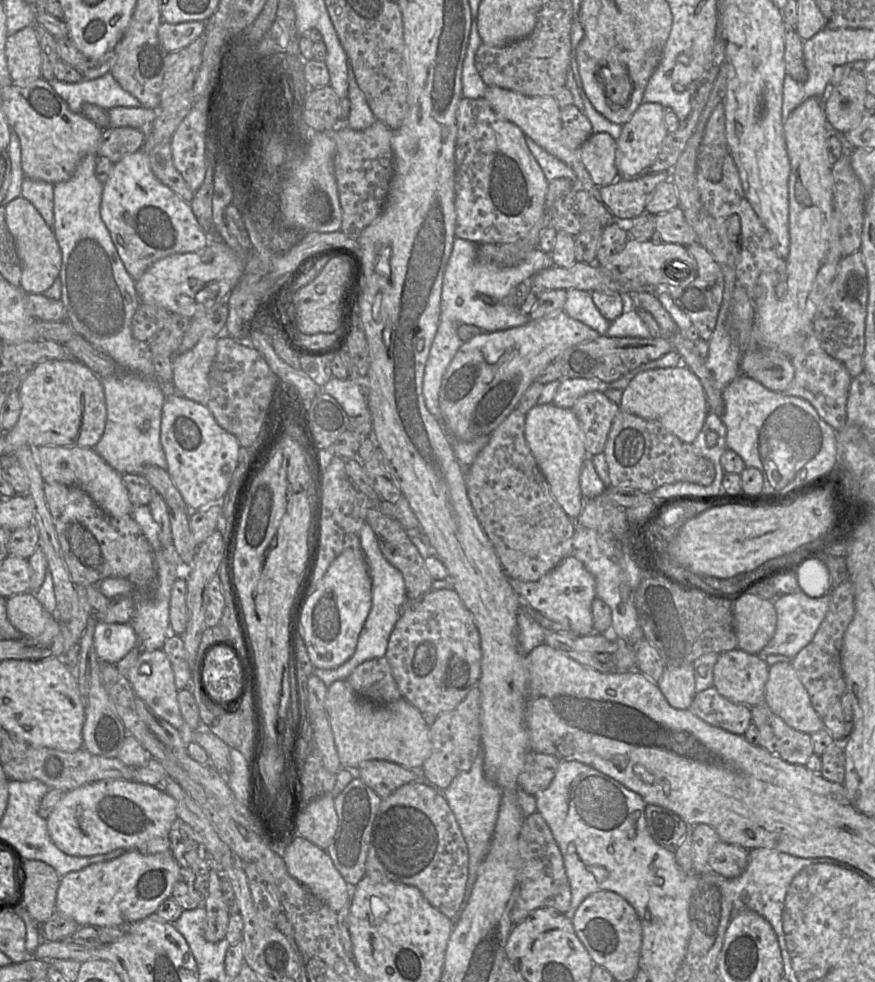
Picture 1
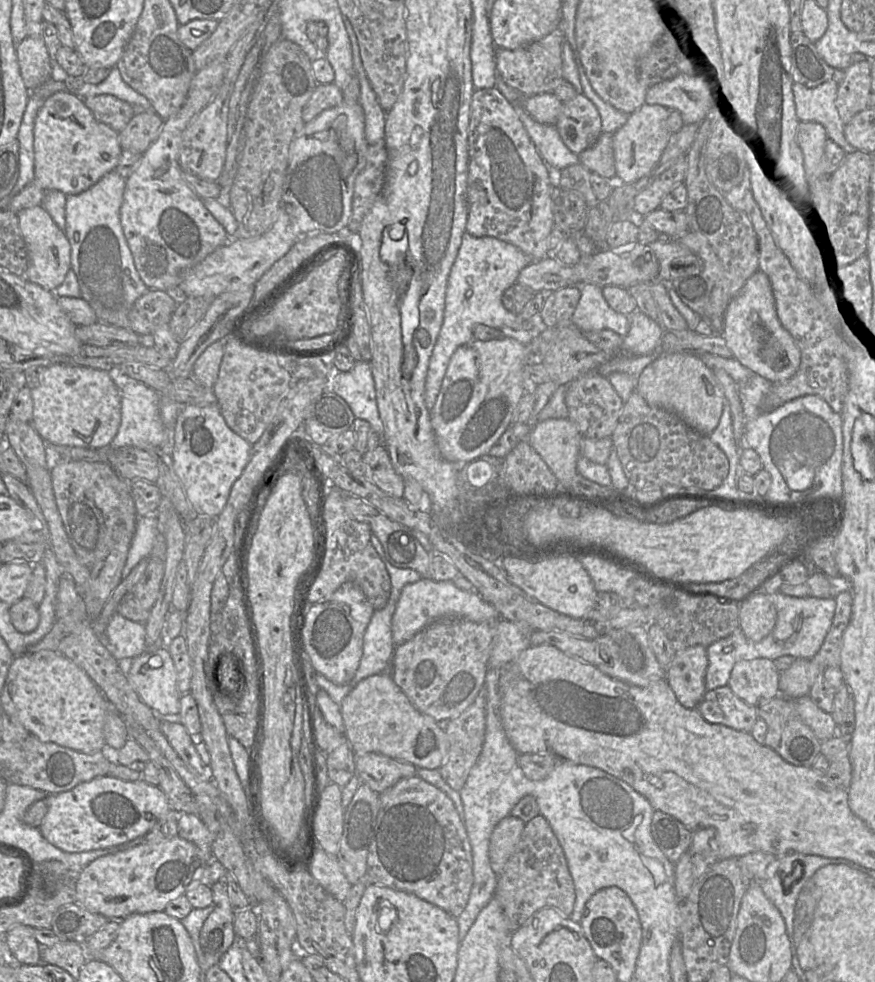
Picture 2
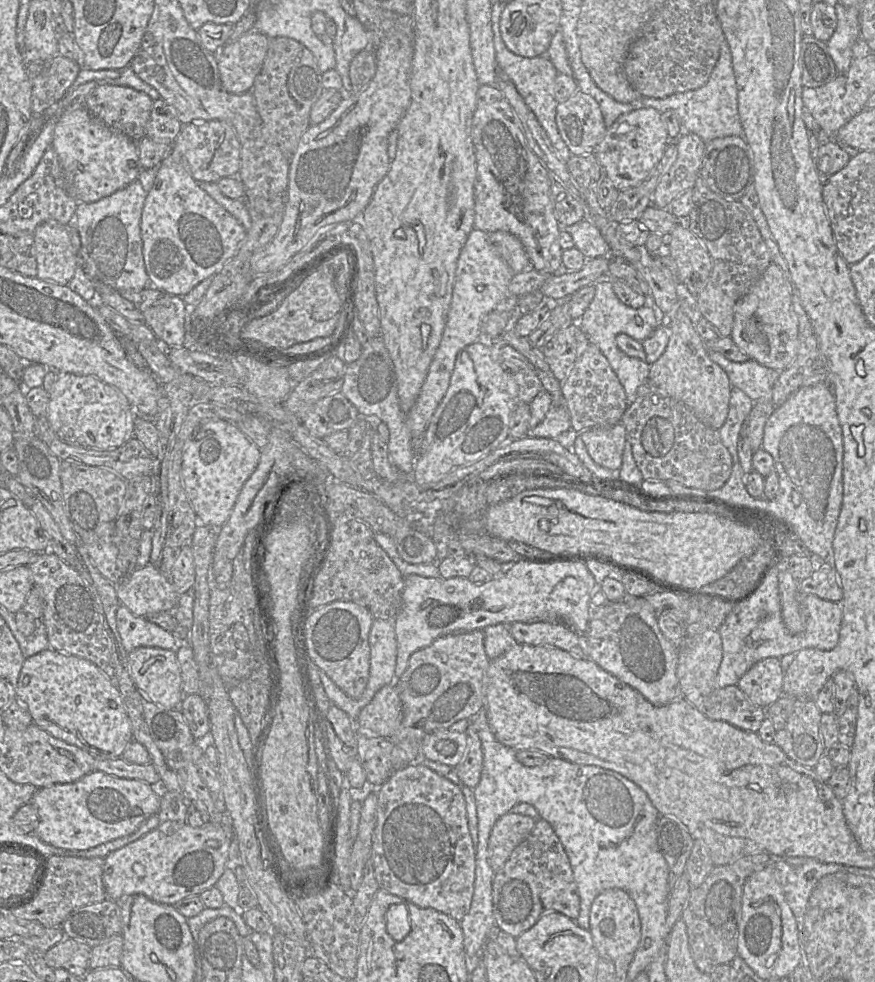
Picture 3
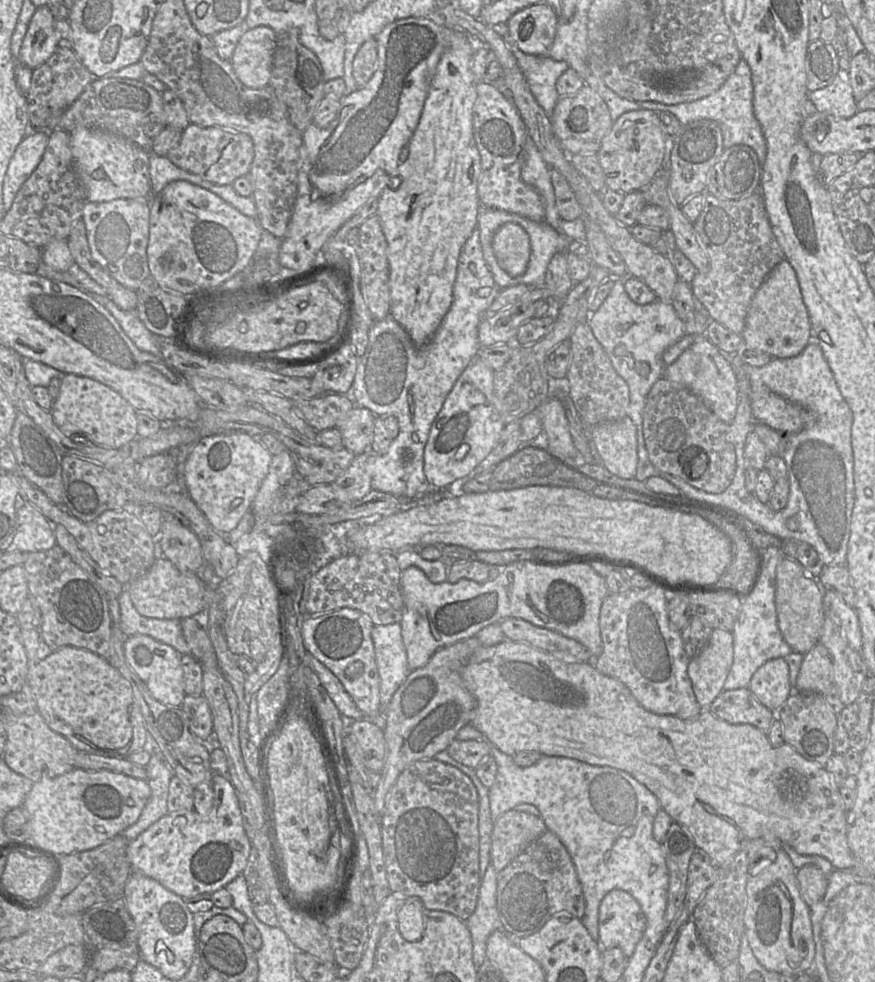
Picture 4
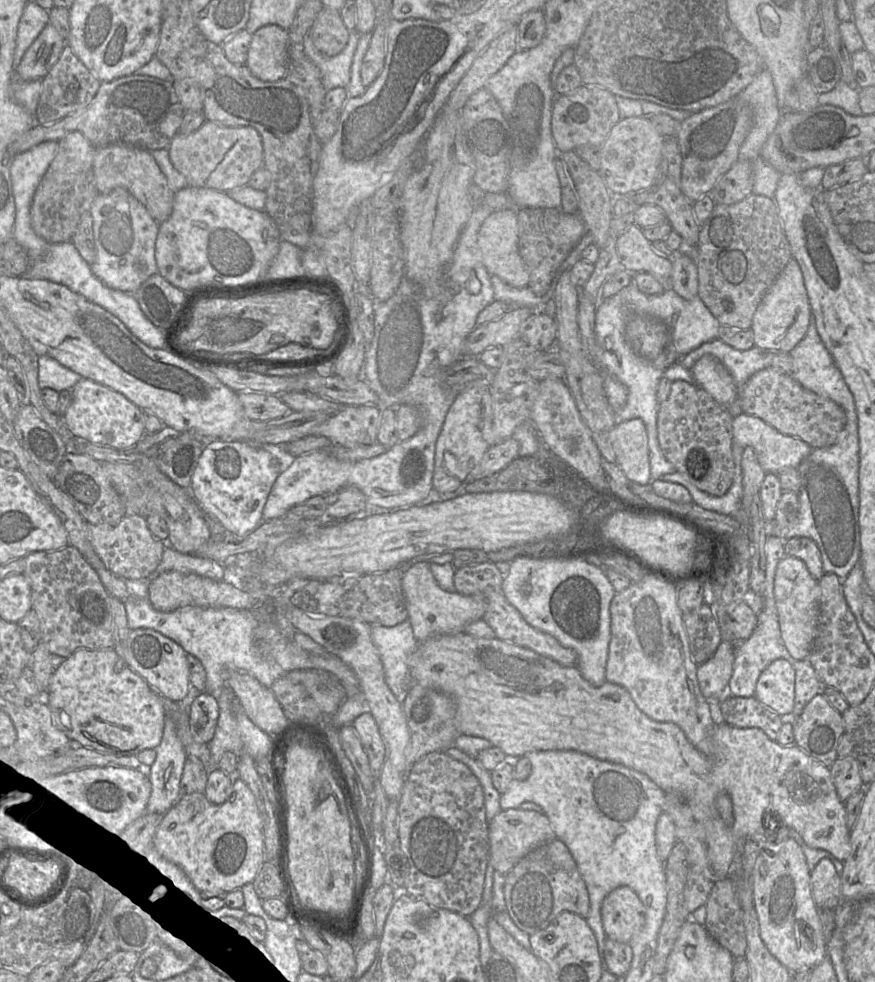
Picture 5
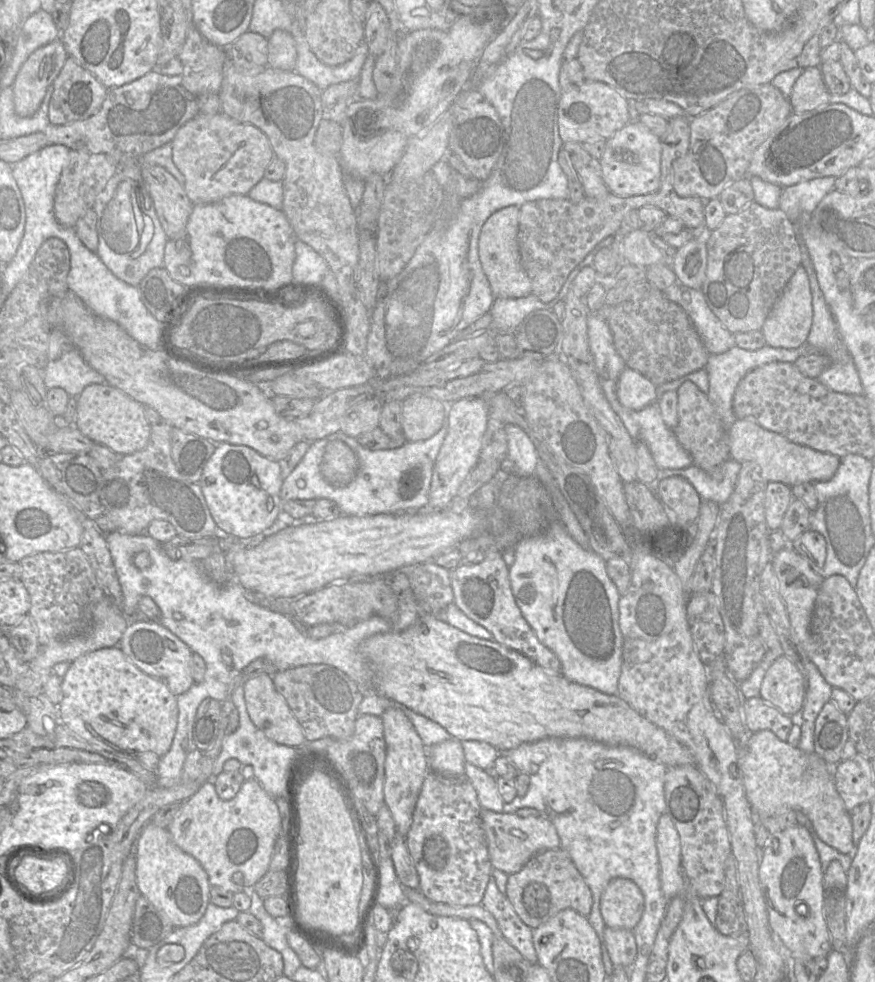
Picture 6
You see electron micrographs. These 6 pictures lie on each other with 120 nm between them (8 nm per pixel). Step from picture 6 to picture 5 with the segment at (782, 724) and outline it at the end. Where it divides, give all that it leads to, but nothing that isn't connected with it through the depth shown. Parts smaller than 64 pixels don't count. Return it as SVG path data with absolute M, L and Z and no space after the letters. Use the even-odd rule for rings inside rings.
M726 694L715 706L715 712L729 725L738 728L759 728L774 741L783 724L782 717L758 701L755 696Z

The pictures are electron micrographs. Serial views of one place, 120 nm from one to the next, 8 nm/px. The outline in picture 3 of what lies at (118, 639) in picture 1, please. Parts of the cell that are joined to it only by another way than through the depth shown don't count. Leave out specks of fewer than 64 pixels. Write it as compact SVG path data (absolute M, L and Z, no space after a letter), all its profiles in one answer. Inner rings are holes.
M121 604L117 609L116 621L122 645L127 653L139 647L157 647L176 651L178 641L183 641L146 618L134 615Z

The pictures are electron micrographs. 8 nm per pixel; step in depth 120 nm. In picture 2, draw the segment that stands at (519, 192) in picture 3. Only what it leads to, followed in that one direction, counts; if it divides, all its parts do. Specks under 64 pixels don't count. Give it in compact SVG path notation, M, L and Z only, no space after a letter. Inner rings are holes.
M496 87L475 90L472 95L468 150L466 232L513 244L533 261L550 256L548 242L555 228L551 200L554 173L529 138L515 105Z

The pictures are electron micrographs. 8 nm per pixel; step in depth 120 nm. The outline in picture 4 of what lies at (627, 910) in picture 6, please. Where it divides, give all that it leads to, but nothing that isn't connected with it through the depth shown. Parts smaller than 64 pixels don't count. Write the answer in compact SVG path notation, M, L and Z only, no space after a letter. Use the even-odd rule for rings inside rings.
M620 889L611 890L599 906L599 943L602 949L619 947L629 959L644 934L646 924L646 916L632 895Z

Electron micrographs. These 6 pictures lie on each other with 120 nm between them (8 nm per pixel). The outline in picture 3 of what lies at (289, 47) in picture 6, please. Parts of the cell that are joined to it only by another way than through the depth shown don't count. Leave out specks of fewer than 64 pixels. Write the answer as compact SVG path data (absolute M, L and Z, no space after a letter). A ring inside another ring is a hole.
M253 30L235 41L227 41L214 53L222 84L232 94L250 92L259 74L270 39Z

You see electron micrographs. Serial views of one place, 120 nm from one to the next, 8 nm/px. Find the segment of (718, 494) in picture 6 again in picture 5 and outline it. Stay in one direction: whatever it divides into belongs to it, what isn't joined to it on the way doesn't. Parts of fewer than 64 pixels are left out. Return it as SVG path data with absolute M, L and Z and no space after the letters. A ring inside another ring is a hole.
M732 437L732 454L734 458L733 482L731 486L729 487L729 489L727 490L727 492L722 496L713 496L699 490L690 481L688 481L688 479L684 475L682 475L681 473L677 471L674 473L667 473L667 474L661 475L659 479L663 481L678 483L684 486L689 491L693 502L704 509L715 511L721 514L731 515L731 516L744 515L744 510L742 508L743 484L742 484L742 468L741 468L741 458L743 454L743 447L733 442L733 437Z

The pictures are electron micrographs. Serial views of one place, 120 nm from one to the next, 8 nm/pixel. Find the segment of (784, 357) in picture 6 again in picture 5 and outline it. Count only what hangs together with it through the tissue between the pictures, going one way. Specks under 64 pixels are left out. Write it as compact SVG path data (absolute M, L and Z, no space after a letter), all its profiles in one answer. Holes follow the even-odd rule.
M720 339L711 340L682 356L678 363L690 370L695 362L705 354L715 356L731 374L736 388L737 398L726 406L732 417L743 413L738 399L740 390L747 380L757 371L767 368L772 360L772 354L780 353L769 349L760 349L756 346L748 350L738 350Z

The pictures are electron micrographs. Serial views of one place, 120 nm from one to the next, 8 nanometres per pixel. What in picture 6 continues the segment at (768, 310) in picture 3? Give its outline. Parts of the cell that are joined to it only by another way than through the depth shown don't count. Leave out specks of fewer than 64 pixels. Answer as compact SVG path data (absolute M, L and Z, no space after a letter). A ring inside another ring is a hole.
M802 265L796 269L766 317L761 332L766 345L798 348L806 343L812 324L812 296L808 275Z

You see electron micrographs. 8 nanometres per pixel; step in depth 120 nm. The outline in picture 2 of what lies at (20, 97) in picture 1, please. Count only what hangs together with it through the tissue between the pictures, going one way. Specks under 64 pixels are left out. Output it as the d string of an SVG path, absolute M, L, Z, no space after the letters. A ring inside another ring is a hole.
M69 91L51 95L38 111L33 128L34 179L45 190L79 194L116 167L122 154L118 132L98 121L84 100Z

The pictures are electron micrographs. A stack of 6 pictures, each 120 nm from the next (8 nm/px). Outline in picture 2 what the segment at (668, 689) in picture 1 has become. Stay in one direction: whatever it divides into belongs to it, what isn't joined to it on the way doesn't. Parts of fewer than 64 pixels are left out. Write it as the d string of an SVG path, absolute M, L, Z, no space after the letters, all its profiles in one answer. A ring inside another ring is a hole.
M695 645L676 651L665 679L679 703L687 708L698 706L706 693L707 647Z

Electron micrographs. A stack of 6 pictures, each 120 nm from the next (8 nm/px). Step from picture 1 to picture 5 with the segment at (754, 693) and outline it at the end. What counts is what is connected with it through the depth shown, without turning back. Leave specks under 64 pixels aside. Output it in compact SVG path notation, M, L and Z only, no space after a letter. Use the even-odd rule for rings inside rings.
M785 658L771 662L760 674L754 696L778 715L789 715L794 708L795 669Z

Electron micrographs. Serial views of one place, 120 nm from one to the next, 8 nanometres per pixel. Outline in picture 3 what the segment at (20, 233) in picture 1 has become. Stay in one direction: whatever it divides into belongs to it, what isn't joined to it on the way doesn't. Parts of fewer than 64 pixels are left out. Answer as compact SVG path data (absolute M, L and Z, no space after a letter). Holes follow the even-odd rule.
M55 221L38 225L33 233L38 279L67 285L77 268L69 228Z

